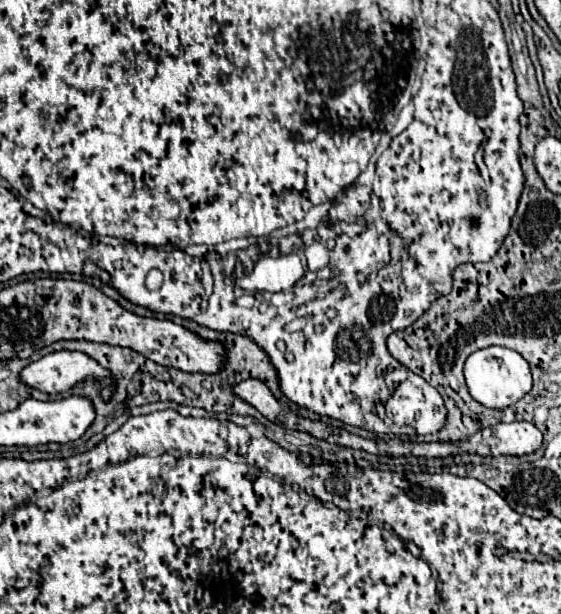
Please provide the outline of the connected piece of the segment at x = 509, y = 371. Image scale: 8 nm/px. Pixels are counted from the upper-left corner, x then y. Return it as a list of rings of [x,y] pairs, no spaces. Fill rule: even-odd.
[[[489,346],[473,352],[465,362],[465,380],[469,394],[487,408],[507,408],[521,400],[531,390],[531,370],[527,360],[515,350],[503,346]]]

